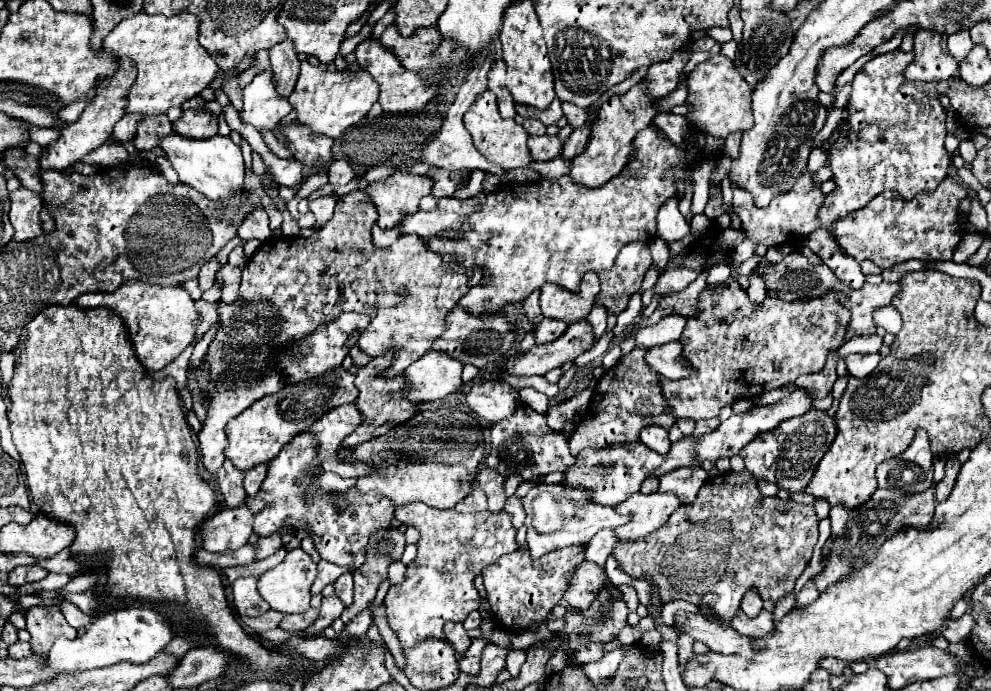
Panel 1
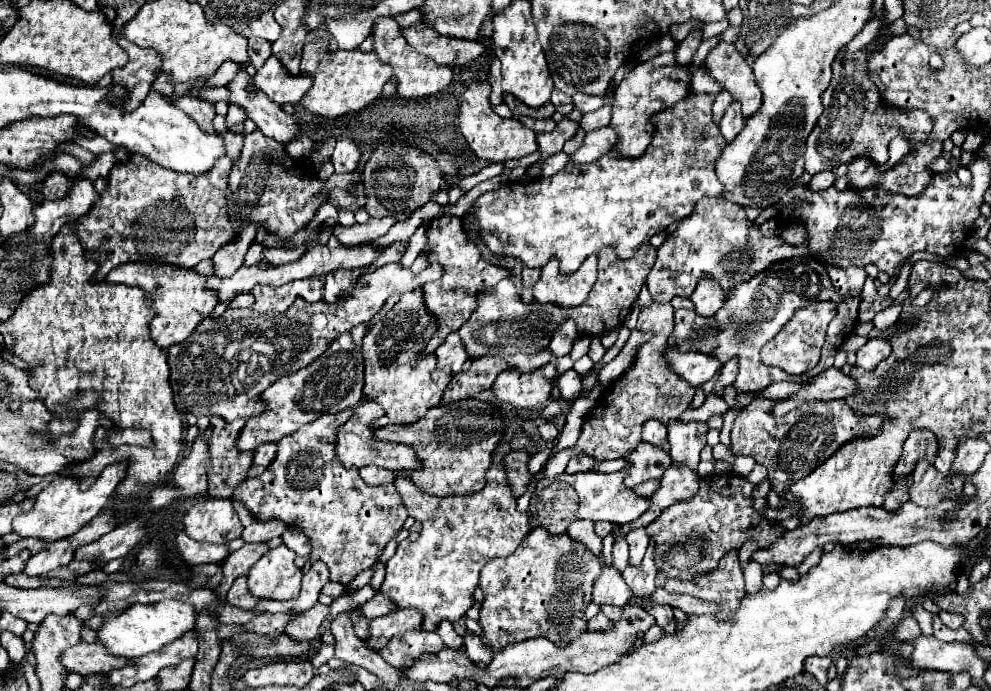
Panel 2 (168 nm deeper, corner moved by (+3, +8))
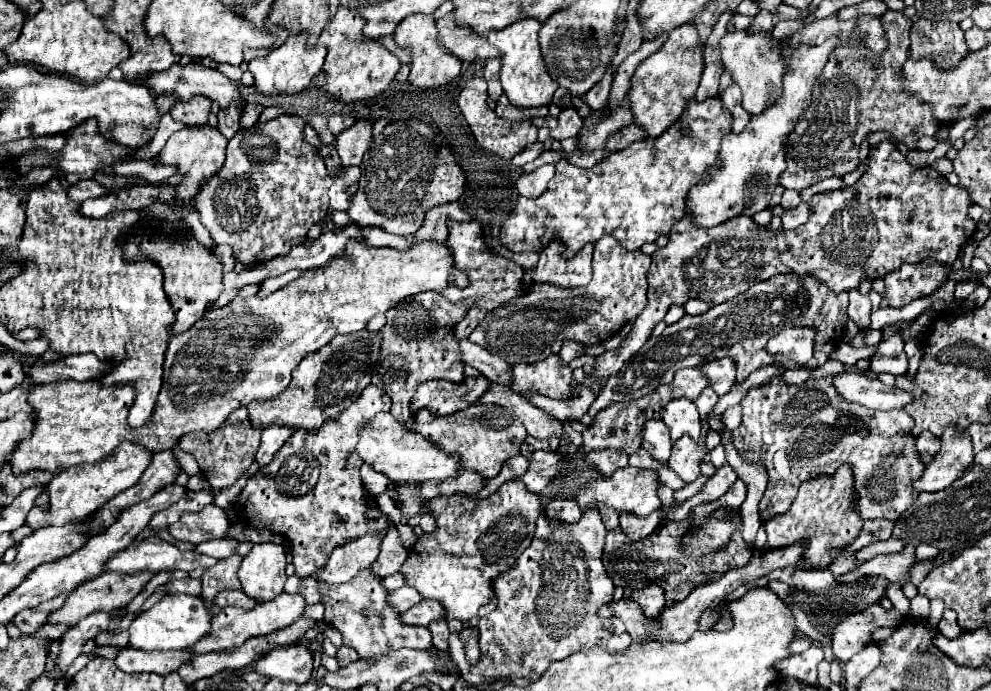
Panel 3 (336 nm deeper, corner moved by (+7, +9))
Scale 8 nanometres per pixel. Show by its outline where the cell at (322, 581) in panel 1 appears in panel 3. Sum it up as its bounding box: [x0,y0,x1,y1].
[187,593,307,655]

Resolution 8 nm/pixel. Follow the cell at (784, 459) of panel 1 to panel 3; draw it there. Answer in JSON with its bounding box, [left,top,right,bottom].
[733,375,923,521]

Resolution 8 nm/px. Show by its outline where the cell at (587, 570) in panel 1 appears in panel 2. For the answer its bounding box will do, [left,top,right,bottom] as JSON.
[593,568,633,606]

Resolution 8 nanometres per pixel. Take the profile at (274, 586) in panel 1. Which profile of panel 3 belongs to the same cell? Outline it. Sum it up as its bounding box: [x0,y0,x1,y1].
[239,543,287,601]

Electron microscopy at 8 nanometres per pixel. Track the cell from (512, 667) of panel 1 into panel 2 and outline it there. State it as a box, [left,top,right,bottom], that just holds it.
[463,632,492,669]

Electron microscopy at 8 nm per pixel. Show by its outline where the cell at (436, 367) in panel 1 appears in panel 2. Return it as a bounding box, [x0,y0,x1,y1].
[435,332,471,374]

